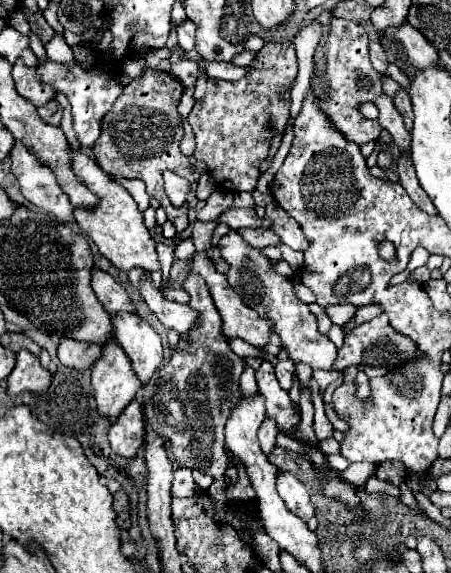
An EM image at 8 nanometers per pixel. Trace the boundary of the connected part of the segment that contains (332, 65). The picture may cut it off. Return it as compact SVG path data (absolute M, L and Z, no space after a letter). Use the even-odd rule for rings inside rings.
M331 18L327 46L325 46L329 92L321 98L319 108L323 108L323 112L327 112L329 120L335 124L335 128L339 128L347 136L347 140L355 140L355 144L365 144L365 142L377 140L377 136L381 132L377 122L365 120L361 116L361 112L357 110L357 106L361 102L373 102L375 96L380 96L383 93L381 76L371 66L367 44L369 44L369 38L367 38L367 32L361 24L351 22L351 20L343 20L343 18ZM363 76L371 80L372 86L361 88L357 84L357 80Z

